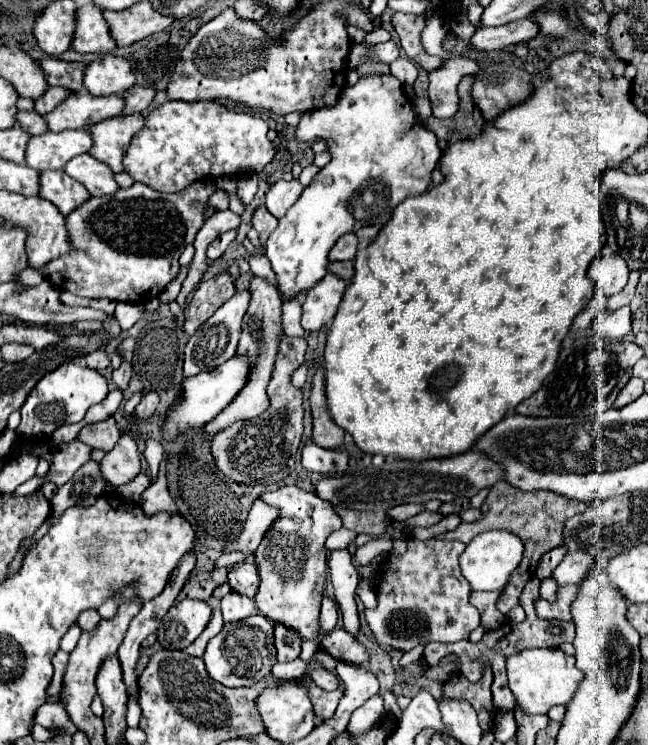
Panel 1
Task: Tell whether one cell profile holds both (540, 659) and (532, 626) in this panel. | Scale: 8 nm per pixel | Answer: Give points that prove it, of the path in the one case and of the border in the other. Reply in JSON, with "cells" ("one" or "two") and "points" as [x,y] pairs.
{"cells":"two","points":[[517,707],[516,697],[509,688],[506,670],[507,659],[514,654],[518,654],[518,652],[522,652],[522,650],[559,648]]}

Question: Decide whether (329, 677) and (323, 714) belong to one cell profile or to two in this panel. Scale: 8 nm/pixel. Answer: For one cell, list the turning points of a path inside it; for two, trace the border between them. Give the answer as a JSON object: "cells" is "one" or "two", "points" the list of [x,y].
{"cells":"two","points":[[309,675],[310,678],[313,680],[313,683],[316,683],[316,686],[323,688],[325,691],[333,692],[334,690],[338,689]]}

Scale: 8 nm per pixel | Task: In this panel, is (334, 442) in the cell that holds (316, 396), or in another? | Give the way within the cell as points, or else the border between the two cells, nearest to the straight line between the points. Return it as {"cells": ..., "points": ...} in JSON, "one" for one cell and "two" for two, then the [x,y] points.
{"cells":"one","points":[[323,419]]}

